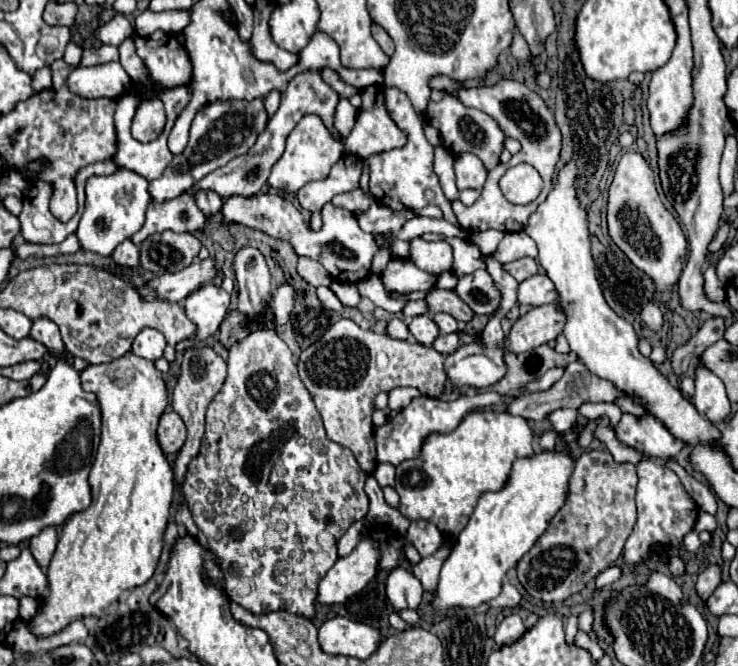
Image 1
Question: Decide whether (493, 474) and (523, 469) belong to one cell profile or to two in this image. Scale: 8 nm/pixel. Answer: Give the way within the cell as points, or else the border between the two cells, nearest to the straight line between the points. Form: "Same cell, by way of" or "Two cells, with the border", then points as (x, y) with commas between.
Two cells, with the border (468, 523), (470, 516), (472, 516), (476, 509), (480, 496), (484, 492), (501, 490), (508, 481), (513, 463), (518, 458), (531, 456), (537, 449)

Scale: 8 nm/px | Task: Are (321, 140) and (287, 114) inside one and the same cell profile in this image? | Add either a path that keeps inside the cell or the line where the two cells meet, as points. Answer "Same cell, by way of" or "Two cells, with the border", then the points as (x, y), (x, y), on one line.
Two cells, with the border (285, 147), (290, 132), (307, 115), (319, 116), (320, 120), (323, 120), (328, 132), (331, 132), (331, 135), (336, 140), (342, 140)

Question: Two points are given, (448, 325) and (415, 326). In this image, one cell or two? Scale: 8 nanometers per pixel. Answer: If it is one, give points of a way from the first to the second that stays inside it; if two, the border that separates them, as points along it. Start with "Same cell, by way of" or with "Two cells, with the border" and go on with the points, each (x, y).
Two cells, with the border (432, 316), (434, 322), (436, 322), (437, 324), (437, 327), (440, 329), (440, 334)

